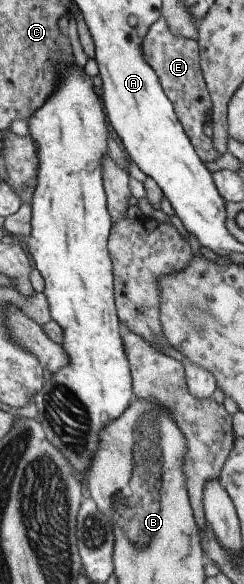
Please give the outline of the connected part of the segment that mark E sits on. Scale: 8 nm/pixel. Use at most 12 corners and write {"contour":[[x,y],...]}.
{"contour":[[160,17],[142,52],[205,163],[218,160],[204,134],[213,104],[198,41]]}

